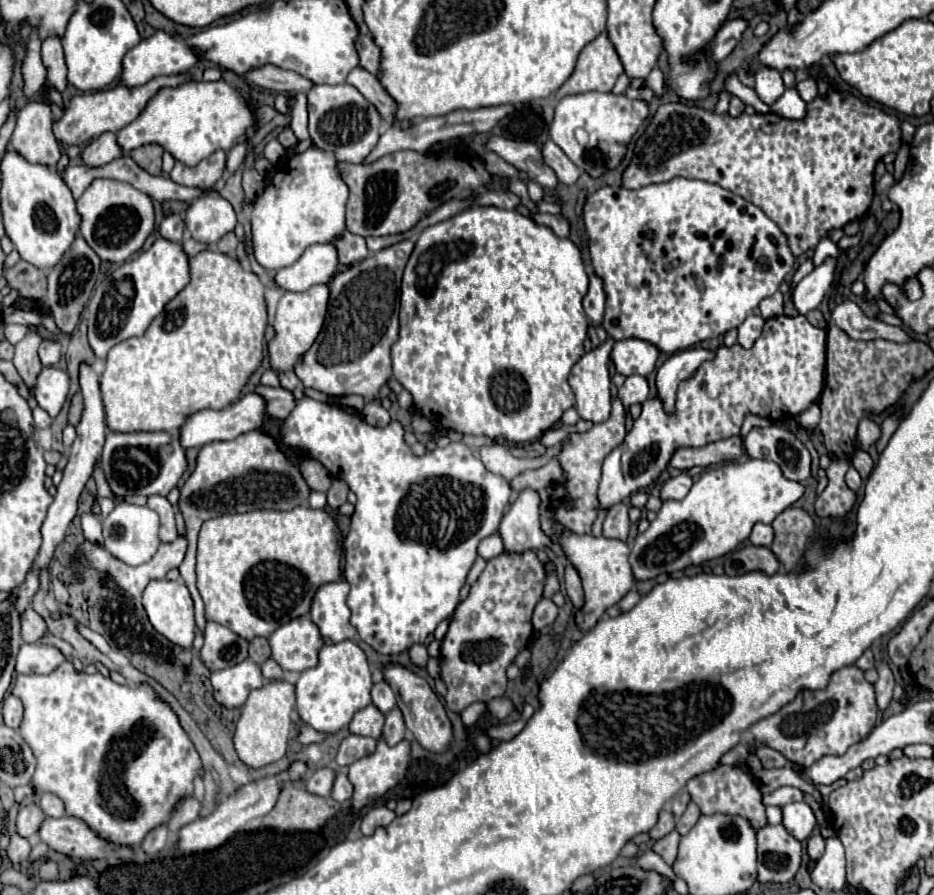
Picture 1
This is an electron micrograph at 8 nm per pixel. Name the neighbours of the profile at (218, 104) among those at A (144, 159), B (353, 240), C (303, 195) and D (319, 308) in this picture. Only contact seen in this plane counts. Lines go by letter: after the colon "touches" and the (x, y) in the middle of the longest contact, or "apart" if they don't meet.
A: touches (148, 143)
B: apart
C: apart
D: apart

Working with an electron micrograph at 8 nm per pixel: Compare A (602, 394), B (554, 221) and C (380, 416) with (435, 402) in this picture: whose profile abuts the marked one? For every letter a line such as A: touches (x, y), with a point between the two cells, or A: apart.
A: touches (568, 380)
B: touches (548, 227)
C: apart

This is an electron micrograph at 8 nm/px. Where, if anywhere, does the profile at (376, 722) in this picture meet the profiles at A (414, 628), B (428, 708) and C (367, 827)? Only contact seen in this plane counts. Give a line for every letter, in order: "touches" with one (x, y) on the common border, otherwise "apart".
A: apart
B: apart
C: apart

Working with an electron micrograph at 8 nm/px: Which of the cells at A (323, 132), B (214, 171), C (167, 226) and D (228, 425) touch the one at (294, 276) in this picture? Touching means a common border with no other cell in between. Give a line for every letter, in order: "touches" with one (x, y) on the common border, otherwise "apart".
A: apart
B: apart
C: apart
D: apart

